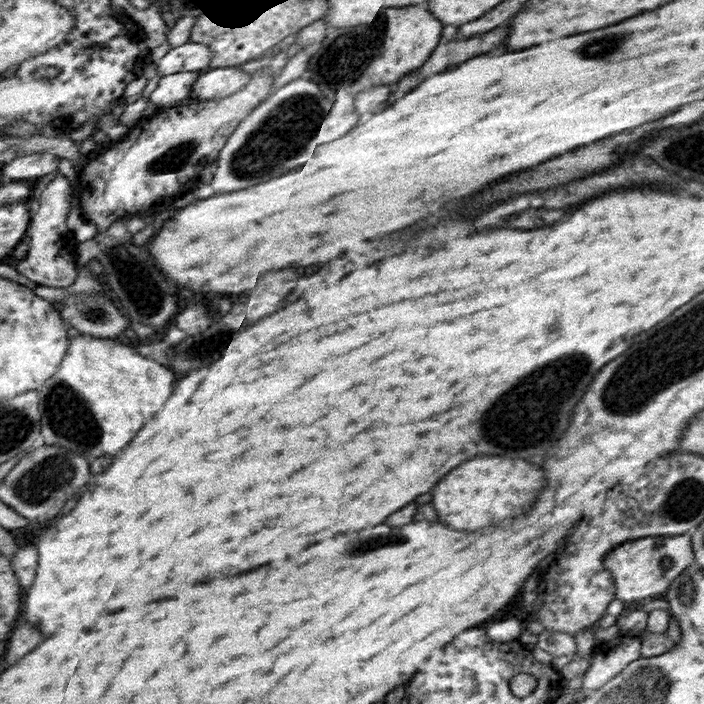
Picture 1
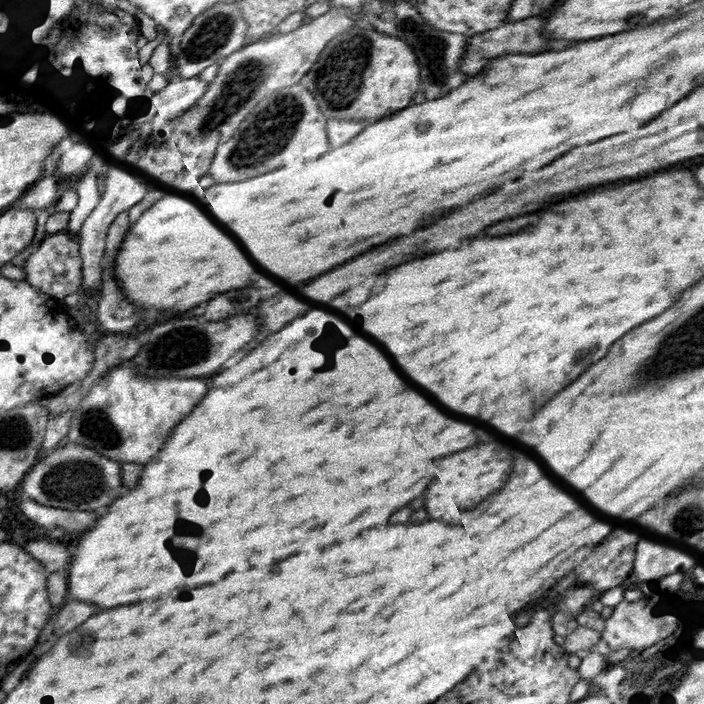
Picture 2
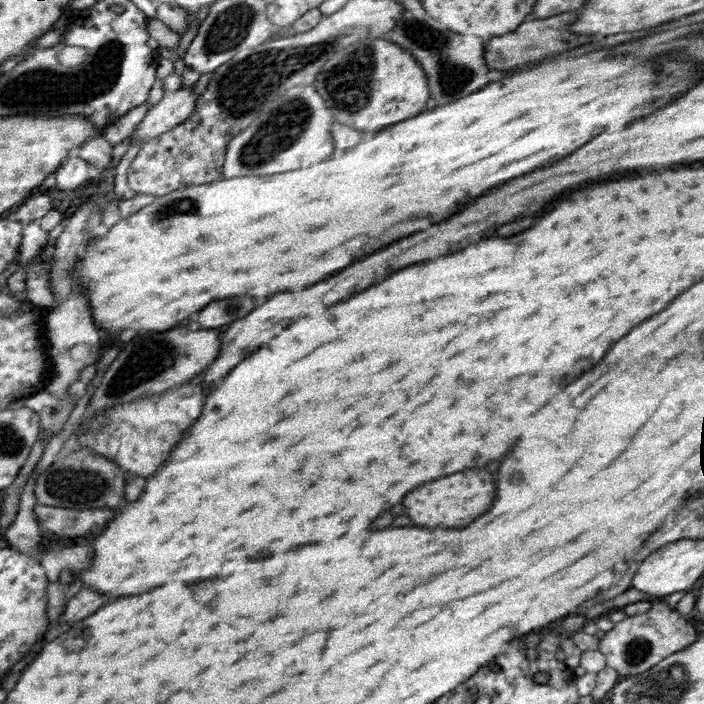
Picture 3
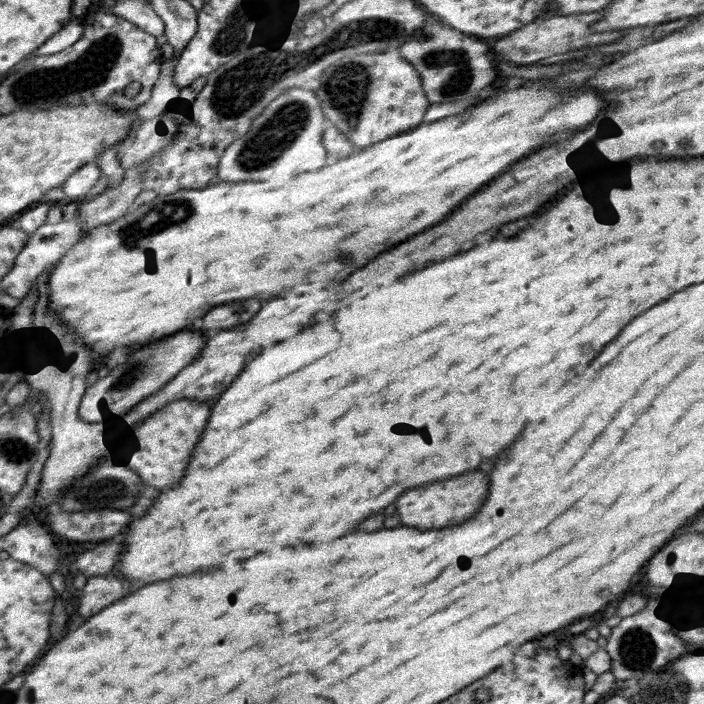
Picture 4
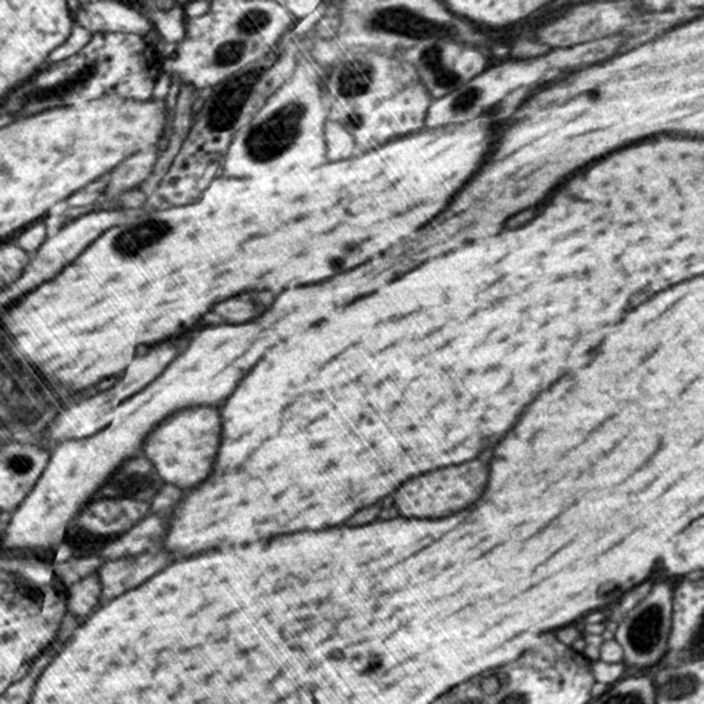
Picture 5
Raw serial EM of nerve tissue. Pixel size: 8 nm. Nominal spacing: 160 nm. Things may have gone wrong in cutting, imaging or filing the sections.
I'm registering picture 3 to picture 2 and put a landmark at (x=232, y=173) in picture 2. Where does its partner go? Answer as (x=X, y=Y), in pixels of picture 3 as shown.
(x=244, y=167)

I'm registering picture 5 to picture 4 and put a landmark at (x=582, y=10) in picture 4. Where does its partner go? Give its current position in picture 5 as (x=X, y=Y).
(x=587, y=0)

